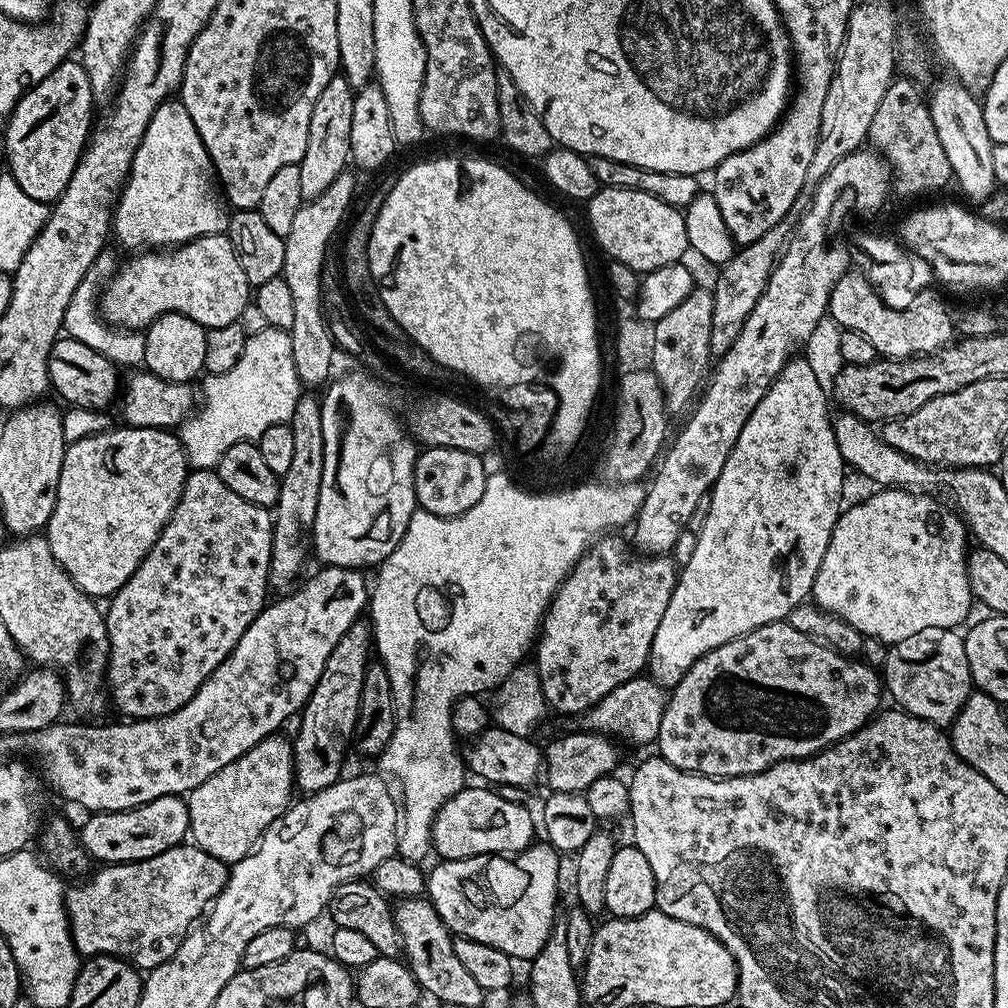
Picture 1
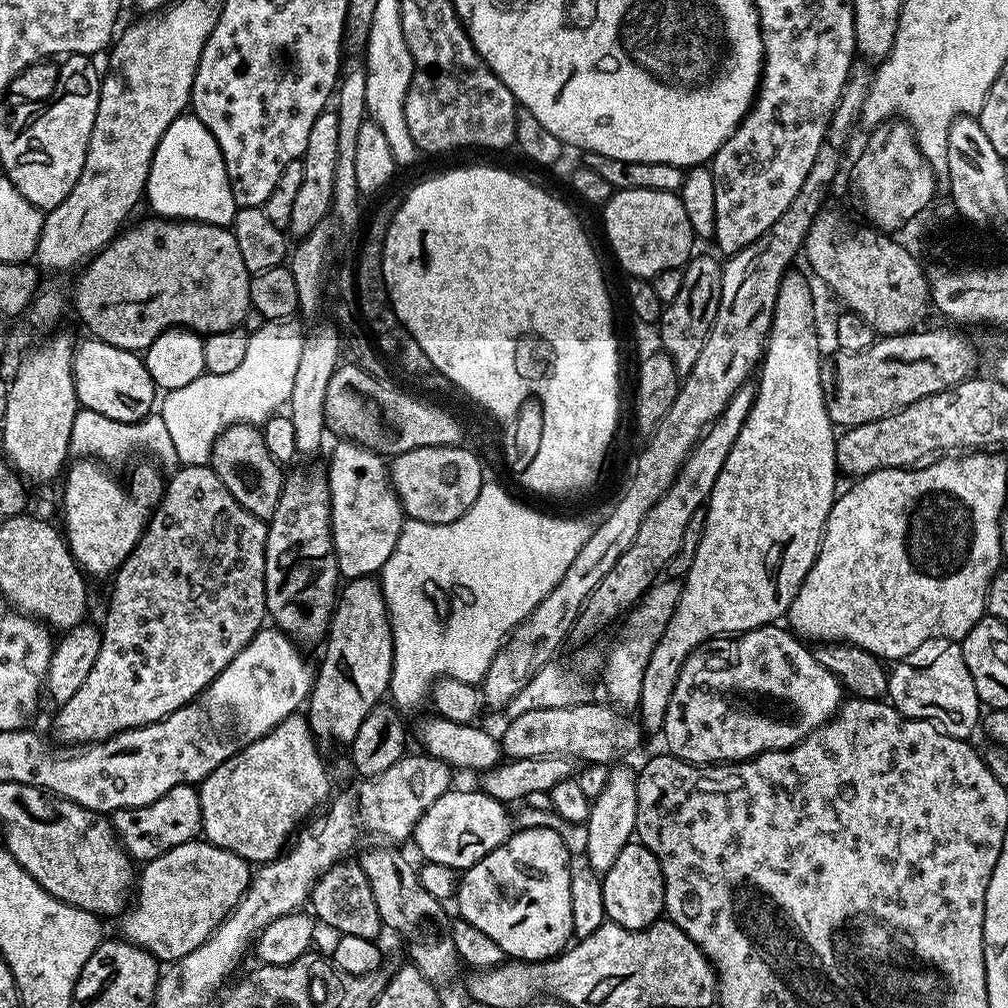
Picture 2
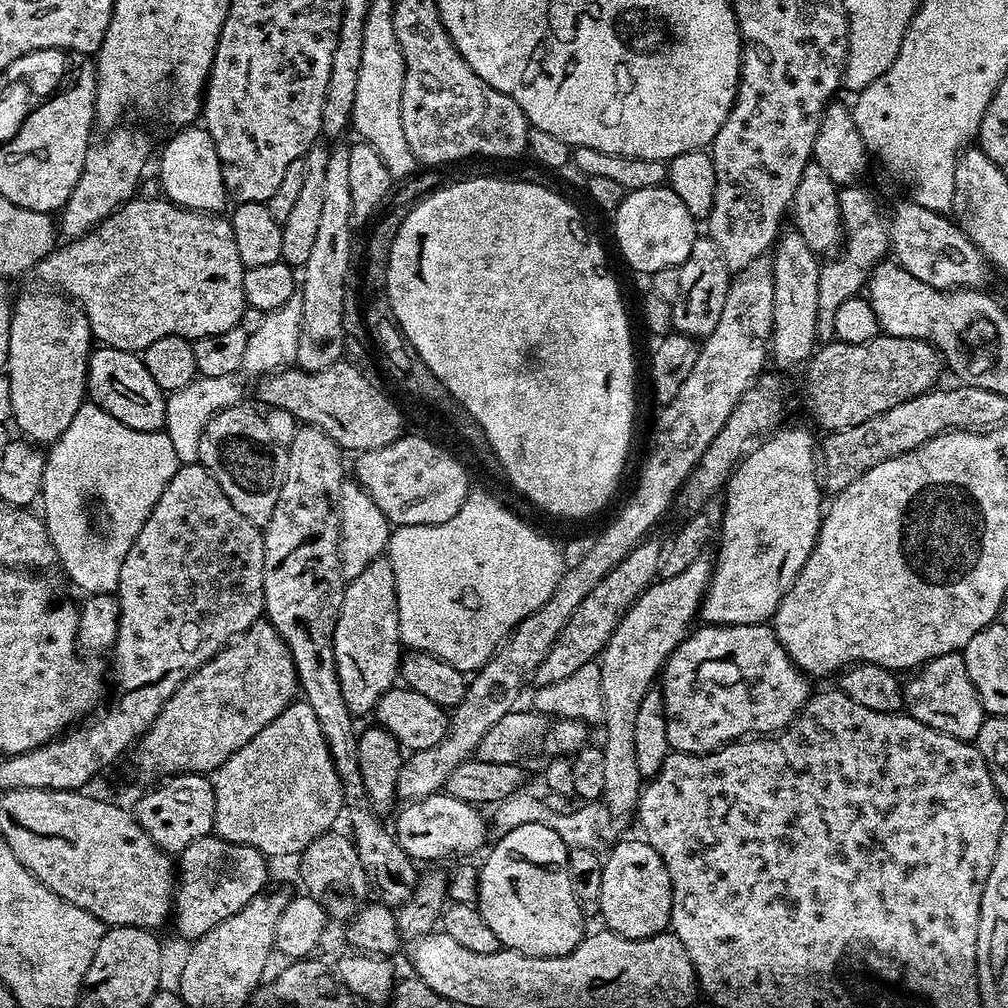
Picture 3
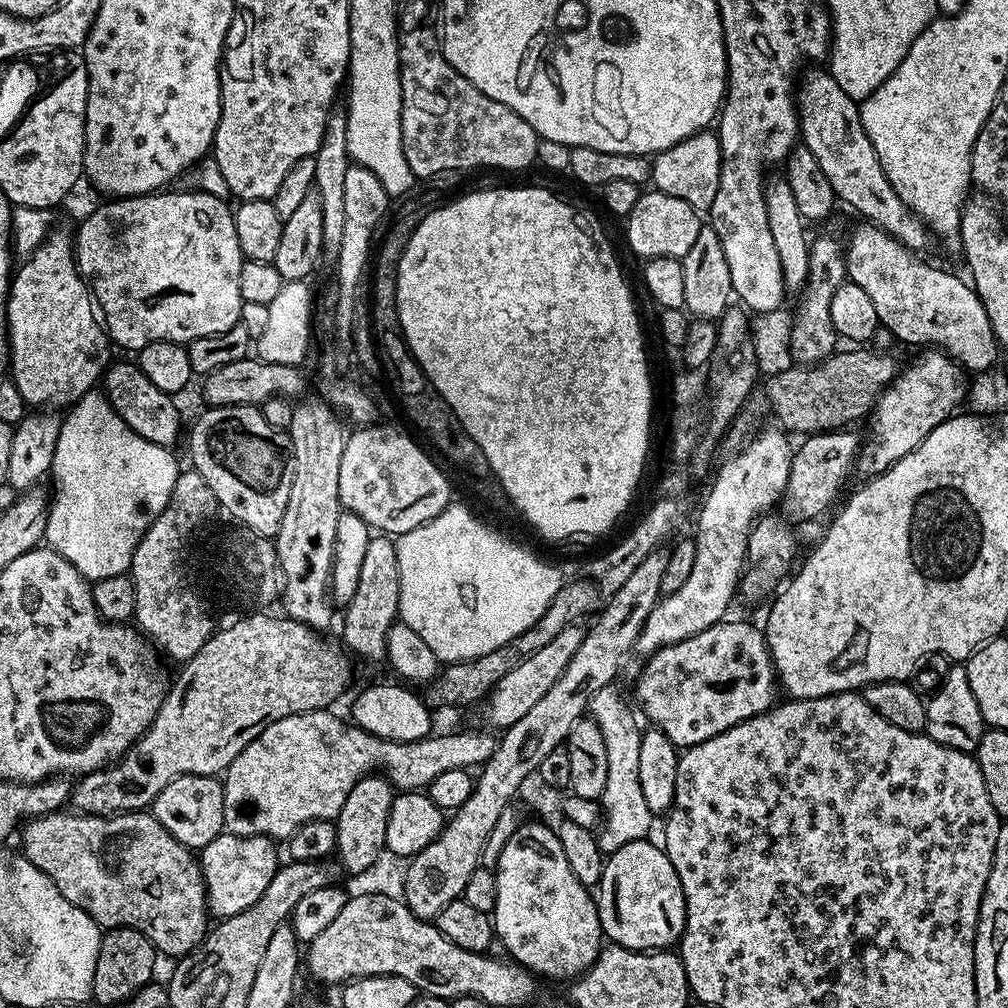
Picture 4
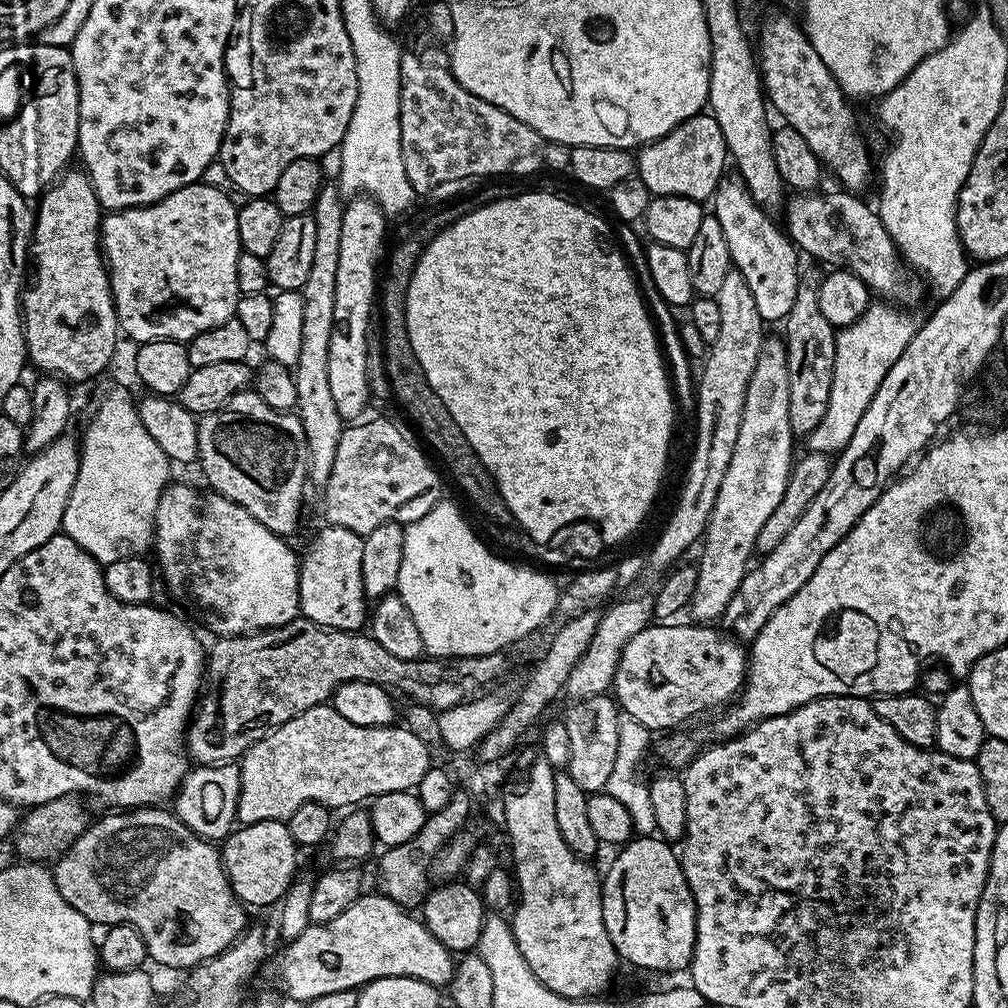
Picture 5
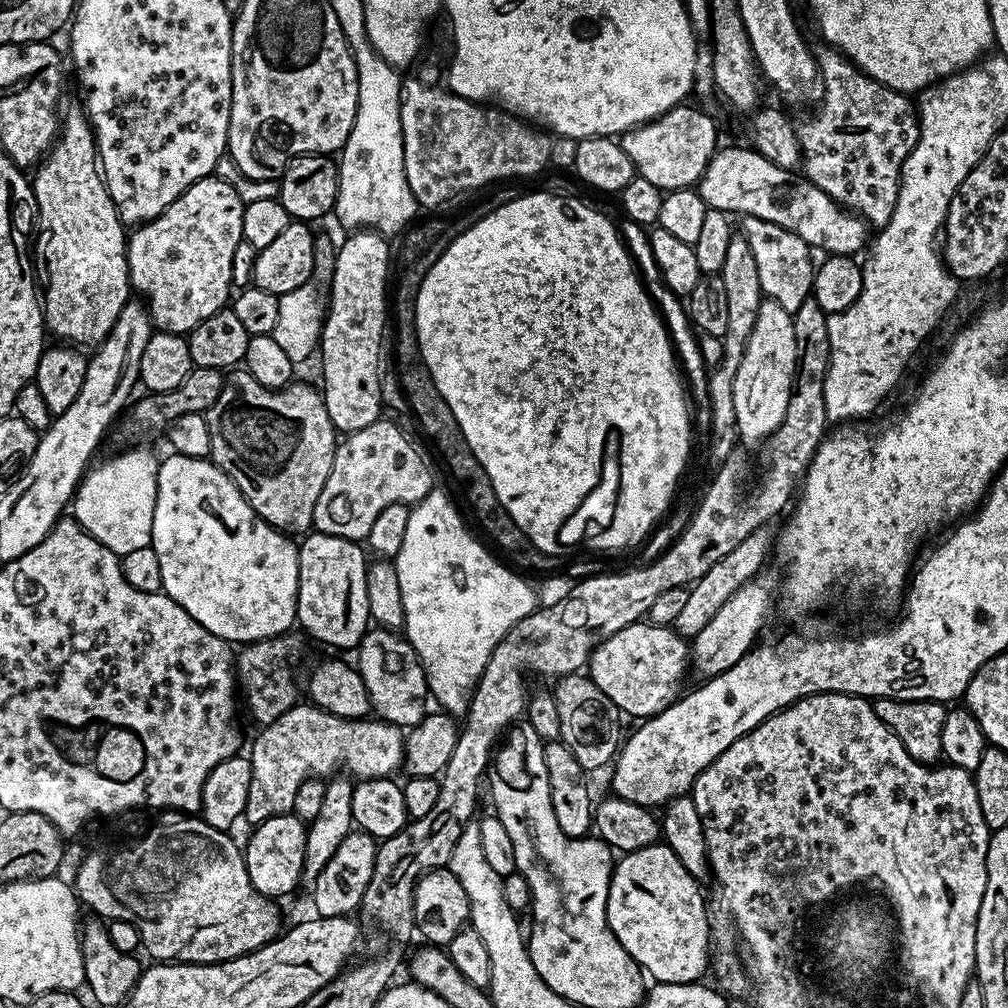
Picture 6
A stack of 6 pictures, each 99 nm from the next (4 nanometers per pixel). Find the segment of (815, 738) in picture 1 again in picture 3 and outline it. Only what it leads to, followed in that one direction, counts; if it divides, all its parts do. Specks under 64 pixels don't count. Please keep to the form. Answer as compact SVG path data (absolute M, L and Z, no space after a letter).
M771 623L763 624L709 624L697 627L691 634L685 636L684 641L668 655L668 660L662 669L662 691L664 694L664 714L667 716L666 738L669 749L673 752L714 752L725 744L751 737L753 734L779 734L792 723L800 709L808 702L810 689L809 677L797 668L794 661L788 657L788 651L776 636L775 627Z

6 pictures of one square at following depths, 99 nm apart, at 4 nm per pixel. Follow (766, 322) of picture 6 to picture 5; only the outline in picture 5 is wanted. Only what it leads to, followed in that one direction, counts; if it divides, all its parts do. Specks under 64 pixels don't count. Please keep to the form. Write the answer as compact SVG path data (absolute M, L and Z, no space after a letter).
M772 338L765 339L762 350L758 354L758 360L754 362L754 374L750 374L750 386L746 386L746 402L742 406L742 426L738 426L738 442L734 446L734 458L730 458L730 466L726 466L726 478L722 478L722 490L718 490L718 498L714 502L714 510L708 519L708 525L704 527L704 535L702 537L702 545L704 549L700 552L700 560L698 559L698 586L694 590L694 598L690 605L691 619L696 622L716 622L721 619L726 610L726 606L730 602L730 598L734 598L734 590L738 590L738 586L742 582L745 572L750 567L748 559L754 556L754 547L758 530L762 530L766 518L770 518L771 512L778 507L778 502L782 502L782 494L786 490L786 482L788 476L792 472L794 463L794 455L792 456L792 443L794 437L792 435L792 427L790 426L790 382L788 381L788 349L784 346L783 339Z

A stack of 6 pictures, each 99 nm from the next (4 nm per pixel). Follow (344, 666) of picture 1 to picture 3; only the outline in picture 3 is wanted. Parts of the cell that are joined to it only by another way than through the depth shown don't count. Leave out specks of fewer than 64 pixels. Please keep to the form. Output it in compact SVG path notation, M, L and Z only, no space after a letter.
M387 558L370 562L358 578L344 586L342 610L334 626L334 662L343 700L354 716L368 715L375 709L382 694L397 683L402 645L398 626L398 594L392 563Z

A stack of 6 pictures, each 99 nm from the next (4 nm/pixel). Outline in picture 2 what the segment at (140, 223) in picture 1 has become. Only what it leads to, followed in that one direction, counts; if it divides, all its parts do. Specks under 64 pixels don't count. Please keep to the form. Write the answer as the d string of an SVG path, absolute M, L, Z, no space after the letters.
M185 114L170 122L166 134L158 142L154 150L154 158L150 166L148 181L144 187L146 204L153 208L155 215L170 220L196 220L199 224L217 224L219 228L227 228L236 217L234 194L230 190L230 178L226 174L226 162L222 158L222 150L218 150L218 142L214 142L214 134L206 130L206 126L194 114Z

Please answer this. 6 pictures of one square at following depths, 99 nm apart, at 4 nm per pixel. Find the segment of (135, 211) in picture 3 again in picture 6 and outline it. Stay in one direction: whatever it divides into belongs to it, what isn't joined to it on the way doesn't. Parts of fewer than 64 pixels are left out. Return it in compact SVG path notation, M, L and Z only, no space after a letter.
M213 174L194 182L156 220L131 229L128 283L144 295L143 303L159 331L190 333L229 303L234 288L230 266L234 249L244 239L244 205L232 183Z

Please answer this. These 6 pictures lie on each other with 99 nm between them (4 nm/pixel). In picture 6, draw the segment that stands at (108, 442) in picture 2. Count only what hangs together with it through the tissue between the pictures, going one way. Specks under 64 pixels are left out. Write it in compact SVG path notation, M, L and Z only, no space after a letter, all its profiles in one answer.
M132 448L105 464L98 464L81 480L70 505L71 515L102 546L119 557L149 547L160 469L158 456L148 448Z

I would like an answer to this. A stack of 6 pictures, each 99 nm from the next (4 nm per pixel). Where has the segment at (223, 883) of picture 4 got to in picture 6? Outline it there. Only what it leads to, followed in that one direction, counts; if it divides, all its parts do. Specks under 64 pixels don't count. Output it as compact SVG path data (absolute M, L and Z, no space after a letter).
M291 814L275 816L251 829L252 837L242 851L252 889L263 896L277 898L292 892L301 883L303 860L306 858L308 829L305 821Z

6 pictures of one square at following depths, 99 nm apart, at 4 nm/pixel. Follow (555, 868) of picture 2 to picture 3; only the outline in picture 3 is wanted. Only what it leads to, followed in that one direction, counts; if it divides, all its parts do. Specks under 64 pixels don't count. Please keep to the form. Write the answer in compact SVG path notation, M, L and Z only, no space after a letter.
M524 824L518 826L516 830L510 830L505 836L496 840L497 844L493 846L492 853L484 860L484 865L479 865L479 899L478 907L482 918L486 918L486 922L490 926L490 930L494 930L494 934L498 934L501 945L505 949L513 952L521 952L527 956L565 956L570 954L570 950L577 948L586 935L584 929L585 913L580 910L580 903L576 901L576 895L572 889L572 883L568 877L568 853L570 849L564 844L562 838L546 825Z

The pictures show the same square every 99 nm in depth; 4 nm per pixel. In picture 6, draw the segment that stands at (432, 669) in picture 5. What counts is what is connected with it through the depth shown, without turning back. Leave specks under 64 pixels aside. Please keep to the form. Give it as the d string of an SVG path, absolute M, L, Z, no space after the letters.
M292 630L269 640L255 640L253 644L245 644L239 649L234 660L238 688L242 693L243 707L244 704L248 707L257 725L263 726L274 722L274 718L282 718L282 714L301 699L302 684L296 681L296 667L304 656L303 639L305 637L299 631Z

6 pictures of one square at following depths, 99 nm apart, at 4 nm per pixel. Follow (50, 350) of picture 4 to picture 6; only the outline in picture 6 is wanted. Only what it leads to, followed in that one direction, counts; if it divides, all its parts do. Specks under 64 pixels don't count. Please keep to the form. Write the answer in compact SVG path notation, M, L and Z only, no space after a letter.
M83 111L72 112L65 120L63 117L56 143L49 148L47 156L35 169L34 175L30 180L32 192L36 195L38 217L34 252L38 260L40 255L40 260L44 263L42 307L45 329L60 339L57 341L67 342L72 346L99 346L110 334L114 322L118 322L118 314L122 314L124 307L130 303L128 242L126 226L120 221L120 215L116 212L104 181L96 150L96 135L92 132L92 125Z

